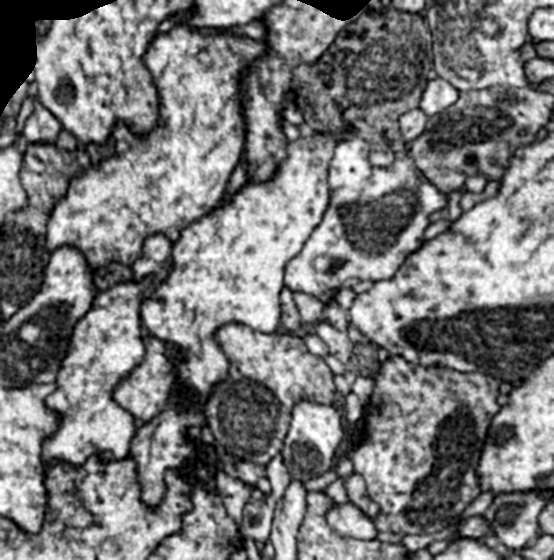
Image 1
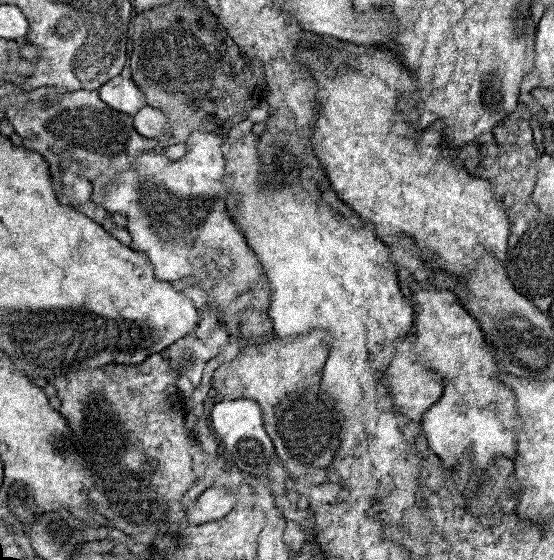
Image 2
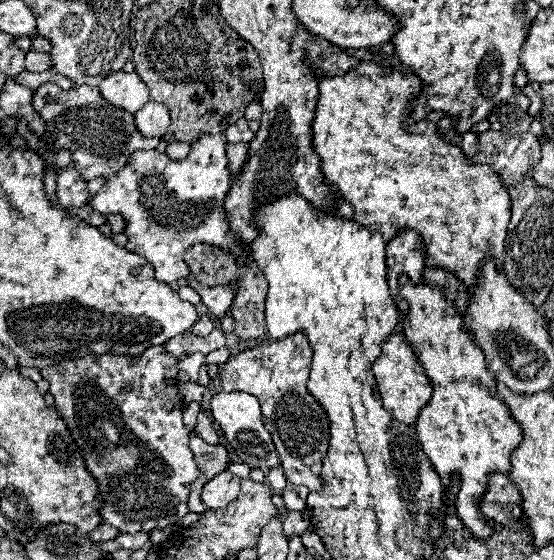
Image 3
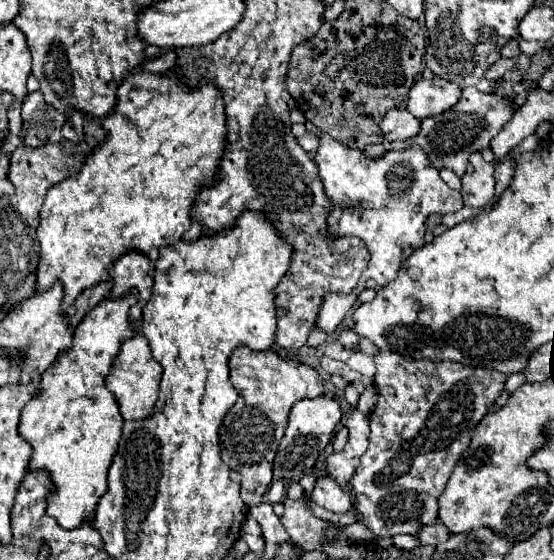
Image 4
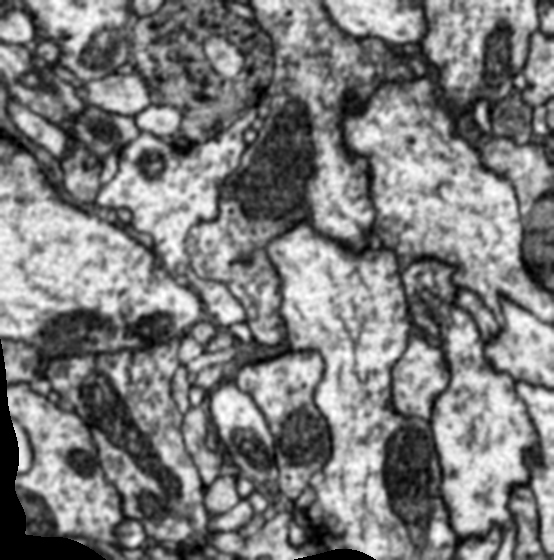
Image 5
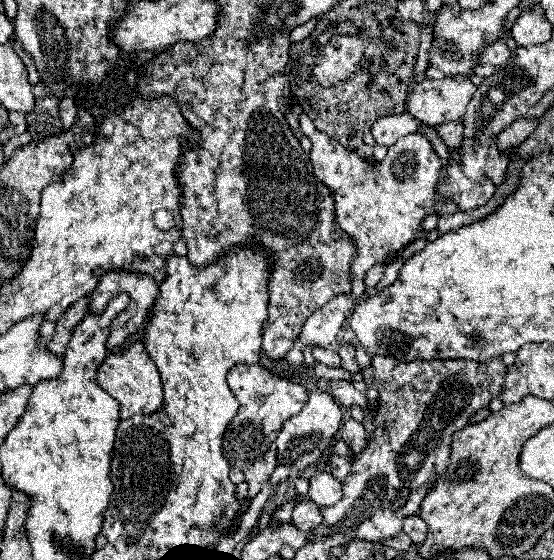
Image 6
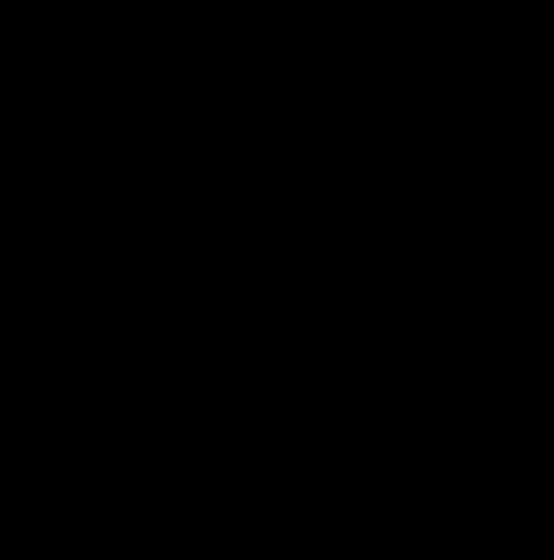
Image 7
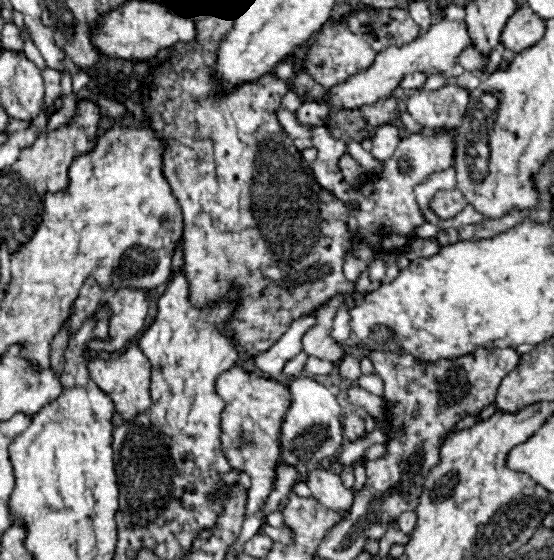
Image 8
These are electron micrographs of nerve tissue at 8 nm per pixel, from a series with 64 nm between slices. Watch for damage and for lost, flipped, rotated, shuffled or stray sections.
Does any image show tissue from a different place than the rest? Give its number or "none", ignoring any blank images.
none

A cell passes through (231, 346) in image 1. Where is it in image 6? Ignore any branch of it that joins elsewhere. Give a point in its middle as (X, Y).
(266, 402)

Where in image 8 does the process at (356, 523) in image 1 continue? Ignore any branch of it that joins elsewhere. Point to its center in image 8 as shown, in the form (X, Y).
(328, 488)

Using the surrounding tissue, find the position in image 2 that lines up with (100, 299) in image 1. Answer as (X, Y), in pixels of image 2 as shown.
(451, 295)

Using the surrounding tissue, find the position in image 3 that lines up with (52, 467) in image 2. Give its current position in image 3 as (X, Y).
(44, 469)

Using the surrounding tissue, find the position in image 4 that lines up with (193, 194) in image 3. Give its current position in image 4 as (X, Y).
(359, 191)

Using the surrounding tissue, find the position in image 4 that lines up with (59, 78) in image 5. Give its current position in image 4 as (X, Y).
(493, 79)

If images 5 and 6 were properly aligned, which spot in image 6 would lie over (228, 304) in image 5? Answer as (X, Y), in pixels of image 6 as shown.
(323, 318)

